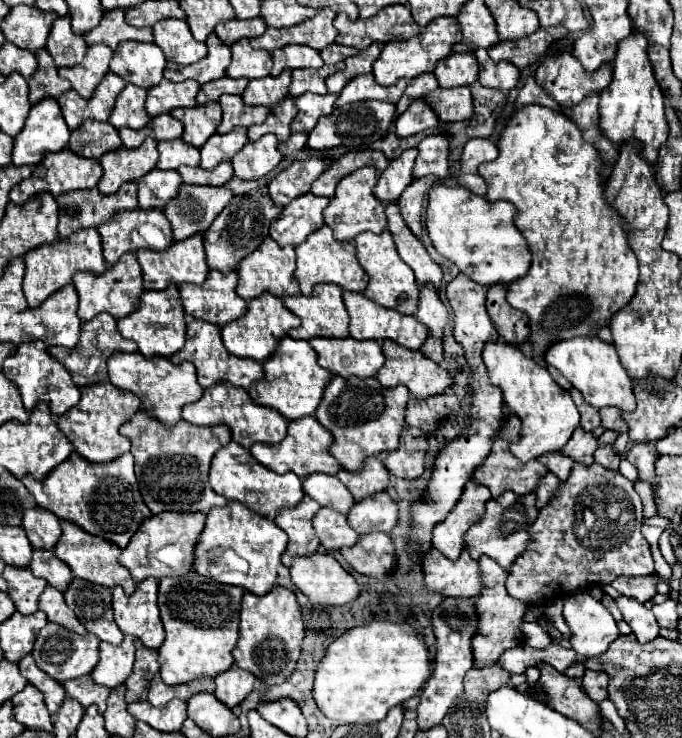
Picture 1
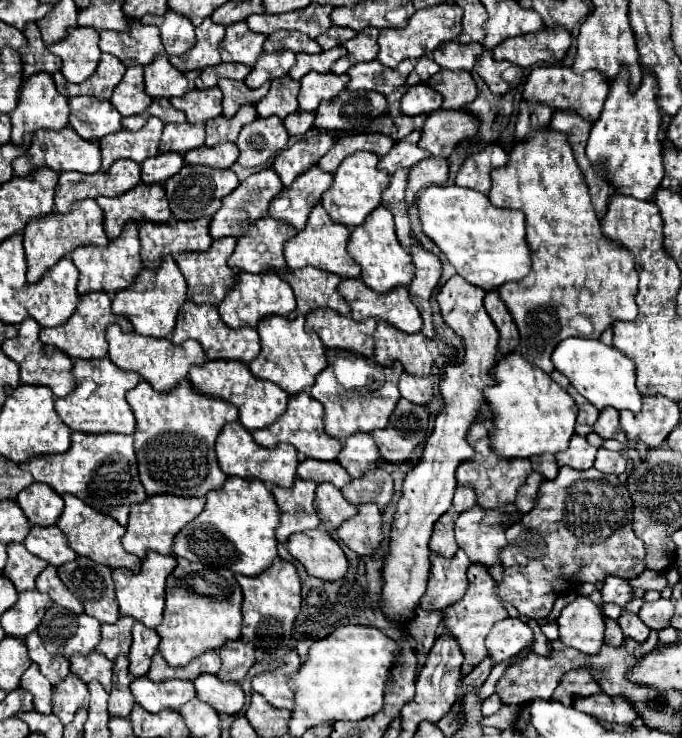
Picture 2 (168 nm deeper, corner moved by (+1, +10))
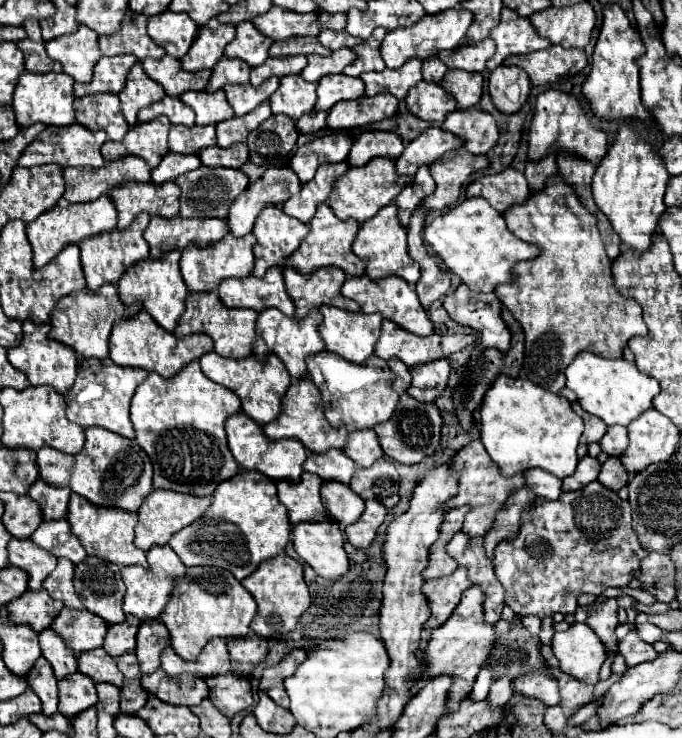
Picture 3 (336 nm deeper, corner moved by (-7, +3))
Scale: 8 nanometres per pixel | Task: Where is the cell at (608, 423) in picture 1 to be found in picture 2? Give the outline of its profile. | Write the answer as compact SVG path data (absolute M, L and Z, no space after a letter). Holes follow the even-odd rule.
M606 408L600 412L598 422L594 424L594 432L600 438L614 438L618 442L626 442L626 436L620 430L620 414L614 408Z

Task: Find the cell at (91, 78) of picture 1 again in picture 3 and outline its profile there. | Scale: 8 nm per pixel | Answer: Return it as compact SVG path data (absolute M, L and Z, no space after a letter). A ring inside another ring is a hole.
M80 25L74 35L62 35L54 43L46 43L50 59L62 63L64 73L68 73L78 83L90 83L94 65L102 57L98 49L98 35L86 25Z

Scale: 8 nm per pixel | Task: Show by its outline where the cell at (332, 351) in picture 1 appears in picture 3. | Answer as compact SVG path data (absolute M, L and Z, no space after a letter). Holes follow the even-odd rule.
M320 307L324 321L318 331L326 343L326 349L350 359L352 363L366 363L374 353L374 345L380 335L382 315L350 313L336 307Z

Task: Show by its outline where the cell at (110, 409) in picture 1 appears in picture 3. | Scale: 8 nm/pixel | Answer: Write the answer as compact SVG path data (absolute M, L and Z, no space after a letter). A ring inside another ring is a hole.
M82 359L78 365L78 377L74 387L68 391L66 417L68 421L86 427L102 427L114 431L122 437L134 439L134 427L130 421L130 401L134 397L136 387L146 379L146 371L130 371L128 367L112 365L112 359Z

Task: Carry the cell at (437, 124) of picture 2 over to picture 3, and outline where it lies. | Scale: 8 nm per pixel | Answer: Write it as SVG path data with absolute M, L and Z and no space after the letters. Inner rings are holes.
M470 107L470 111L452 111L442 123L442 129L464 139L462 149L472 155L488 153L498 141L494 117L478 107Z

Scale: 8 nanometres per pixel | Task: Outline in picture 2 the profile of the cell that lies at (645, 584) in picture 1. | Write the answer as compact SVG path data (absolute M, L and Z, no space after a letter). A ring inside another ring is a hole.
M608 576L608 578L604 580L604 586L602 586L600 594L602 594L602 602L598 604L600 608L602 608L604 604L608 604L608 602L614 602L614 604L618 604L618 606L624 606L624 604L630 602L630 598L632 598L632 586L630 586L628 580L624 580L624 578Z

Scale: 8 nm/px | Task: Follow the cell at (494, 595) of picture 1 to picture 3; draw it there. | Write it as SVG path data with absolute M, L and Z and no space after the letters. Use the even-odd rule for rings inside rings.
M472 585L470 589L466 589L460 605L454 609L454 615L450 615L450 619L442 627L432 631L432 639L426 649L428 671L424 675L426 677L450 675L454 679L454 683L450 687L452 701L462 701L470 695L476 675L482 669L482 665L486 663L486 659L496 643L494 625L484 621L484 607L482 605L484 605L484 591L478 585Z

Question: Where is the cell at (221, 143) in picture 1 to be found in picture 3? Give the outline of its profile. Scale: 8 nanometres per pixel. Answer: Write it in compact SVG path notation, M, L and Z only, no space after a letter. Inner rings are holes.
M262 103L254 111L250 111L244 117L232 117L228 121L222 121L216 125L216 137L218 147L230 147L236 143L246 143L246 137L252 129L256 129L262 121L270 117L270 105Z

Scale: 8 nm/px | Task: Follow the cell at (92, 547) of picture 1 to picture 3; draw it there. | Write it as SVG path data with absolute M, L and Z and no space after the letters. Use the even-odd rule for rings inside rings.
M72 493L70 503L68 503L68 523L70 523L72 533L80 539L80 543L88 555L94 555L108 563L114 563L120 569L128 567L128 565L148 567L146 553L138 551L138 547L134 547L136 515L130 515L126 511L114 511L112 507L108 507L108 509L94 507L92 503L86 503L86 499L82 499L80 495Z

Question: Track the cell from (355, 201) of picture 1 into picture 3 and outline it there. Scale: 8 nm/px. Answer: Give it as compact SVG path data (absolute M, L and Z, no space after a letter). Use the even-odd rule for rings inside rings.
M372 159L370 163L366 163L366 167L350 167L342 177L336 179L336 187L328 199L328 205L338 219L354 219L358 223L364 223L374 217L378 209L392 203L402 187L406 187L406 183L410 183L410 177L396 175L392 159Z

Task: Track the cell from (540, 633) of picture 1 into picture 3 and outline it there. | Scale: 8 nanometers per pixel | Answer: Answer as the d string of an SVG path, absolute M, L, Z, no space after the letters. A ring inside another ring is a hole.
M486 663L482 667L482 671L478 673L478 677L476 677L476 683L474 683L472 691L470 691L470 699L486 699L488 691L490 691L490 685L494 681L496 681L494 679L494 669L492 669L490 663Z

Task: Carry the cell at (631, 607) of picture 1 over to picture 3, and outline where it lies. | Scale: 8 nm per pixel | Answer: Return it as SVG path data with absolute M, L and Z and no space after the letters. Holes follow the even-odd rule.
M630 629L628 631L628 635L618 645L618 653L624 655L628 667L634 667L634 665L644 663L644 661L652 661L658 655L656 649L650 643L640 639L638 629Z

